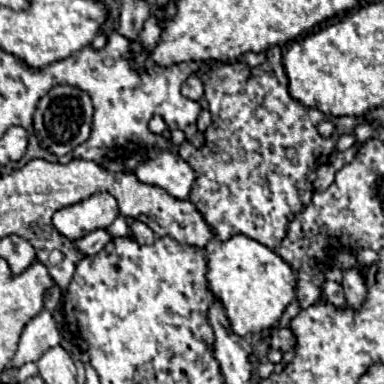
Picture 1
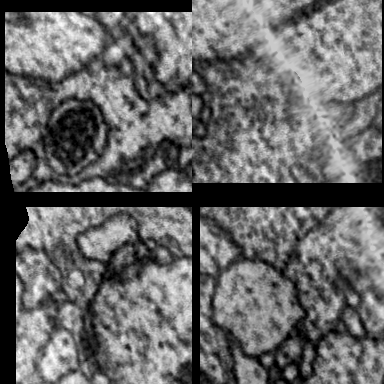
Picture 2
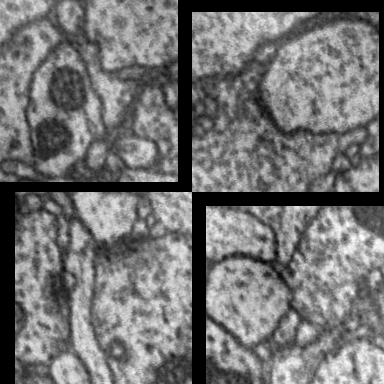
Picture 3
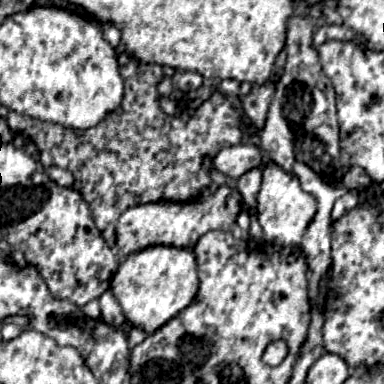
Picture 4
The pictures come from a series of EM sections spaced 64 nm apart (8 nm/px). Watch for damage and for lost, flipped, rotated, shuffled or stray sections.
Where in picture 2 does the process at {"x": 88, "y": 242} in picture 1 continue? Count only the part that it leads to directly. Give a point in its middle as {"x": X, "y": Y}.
{"x": 126, "y": 256}

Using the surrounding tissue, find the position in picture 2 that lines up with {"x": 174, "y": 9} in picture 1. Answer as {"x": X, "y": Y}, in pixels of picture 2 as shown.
{"x": 183, "y": 27}

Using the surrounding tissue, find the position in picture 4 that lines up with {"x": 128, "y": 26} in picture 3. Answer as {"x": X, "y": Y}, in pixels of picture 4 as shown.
{"x": 240, "y": 37}

